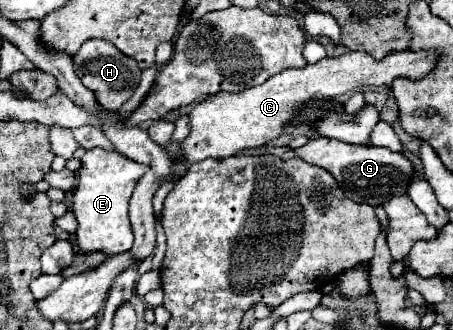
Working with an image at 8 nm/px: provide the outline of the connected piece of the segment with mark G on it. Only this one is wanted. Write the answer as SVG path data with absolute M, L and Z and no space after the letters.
M314 137L306 145L298 149L286 151L284 159L300 157L312 165L318 165L326 171L330 171L338 185L344 189L344 195L352 201L358 203L368 203L368 205L384 205L388 199L396 195L404 195L410 179L412 179L412 163L408 157L394 153L386 147L366 147L366 145L348 145L336 139L326 139L326 137Z

